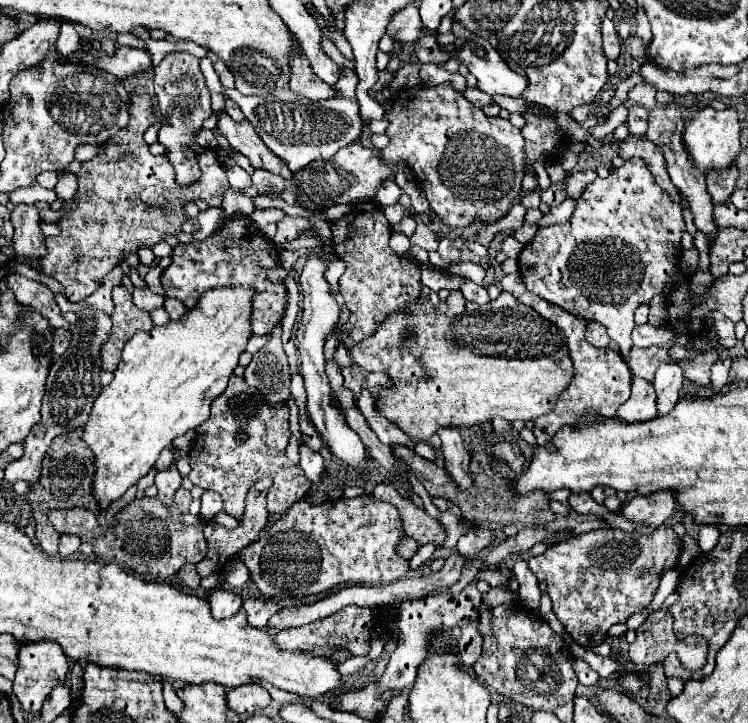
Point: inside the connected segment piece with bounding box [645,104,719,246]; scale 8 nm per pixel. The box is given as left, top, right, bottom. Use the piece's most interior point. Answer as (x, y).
(666, 125)

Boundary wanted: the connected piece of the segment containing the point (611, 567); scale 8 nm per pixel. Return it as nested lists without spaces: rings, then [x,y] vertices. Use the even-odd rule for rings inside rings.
[[[663,526],[647,536],[601,528],[571,536],[551,546],[545,554],[529,558],[529,570],[539,582],[547,584],[553,612],[565,626],[565,632],[577,644],[595,648],[605,642],[609,626],[625,622],[631,614],[649,606],[661,574],[677,564],[679,548],[681,540],[677,534]]]

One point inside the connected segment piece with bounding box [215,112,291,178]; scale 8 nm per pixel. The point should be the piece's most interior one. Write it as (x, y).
(241, 135)

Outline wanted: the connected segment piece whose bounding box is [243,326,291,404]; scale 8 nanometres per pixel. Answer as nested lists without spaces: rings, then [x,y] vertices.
[[[277,326],[271,334],[267,346],[253,354],[249,366],[245,368],[245,382],[261,390],[261,394],[271,404],[287,404],[291,398],[291,372],[289,360],[279,338],[281,328]]]

